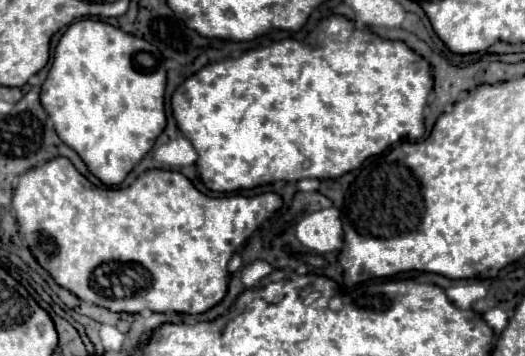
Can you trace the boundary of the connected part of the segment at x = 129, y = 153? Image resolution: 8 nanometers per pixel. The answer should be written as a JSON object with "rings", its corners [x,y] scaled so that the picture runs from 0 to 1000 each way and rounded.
{"rings":[[[150,53],[135,65],[105,126],[101,183],[78,239],[74,284],[90,312],[112,390],[131,407],[162,452],[166,475],[204,525],[227,520],[242,486],[288,424],[295,390],[314,362],[310,312],[314,183],[303,143],[276,110],[234,93],[196,59]]]}

